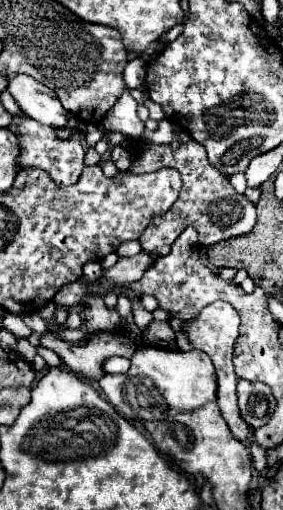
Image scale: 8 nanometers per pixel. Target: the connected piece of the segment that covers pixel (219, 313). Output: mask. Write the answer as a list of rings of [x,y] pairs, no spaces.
[[[215,303],[205,307],[193,321],[187,321],[181,325],[181,331],[185,333],[185,337],[189,339],[189,343],[193,345],[193,349],[199,349],[203,353],[207,353],[215,365],[215,373],[217,373],[217,405],[219,411],[223,415],[223,419],[229,423],[231,433],[239,439],[245,441],[251,435],[251,429],[247,427],[247,423],[241,419],[239,415],[239,407],[237,407],[237,375],[233,371],[233,343],[237,339],[237,329],[239,329],[239,315],[237,311],[227,303]]]

